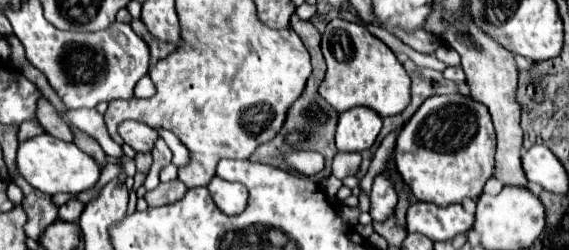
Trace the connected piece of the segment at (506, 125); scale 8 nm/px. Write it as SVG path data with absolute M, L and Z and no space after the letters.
M470 23L470 35L474 35L474 43L466 43L466 39L458 39L452 31L446 31L446 41L454 47L462 57L462 69L466 73L466 85L470 87L470 97L484 103L492 115L498 149L496 149L496 171L494 177L504 185L528 187L528 179L522 171L520 151L522 151L522 129L520 129L520 107L516 101L516 83L518 83L518 67L510 51L490 41L474 23Z

